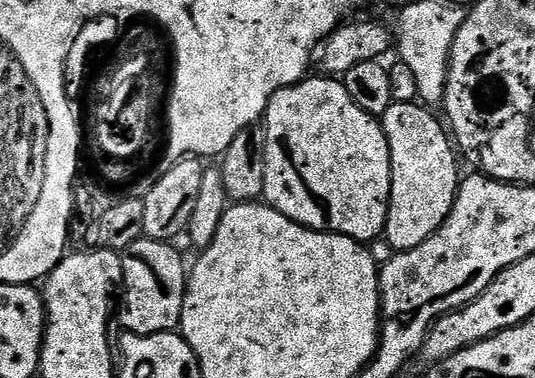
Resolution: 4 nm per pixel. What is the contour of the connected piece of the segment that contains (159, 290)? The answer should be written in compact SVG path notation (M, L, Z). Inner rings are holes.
M142 236L134 240L120 254L124 281L124 311L120 322L129 334L167 334L180 324L184 288L186 285L186 262L175 250L172 242L163 242Z

